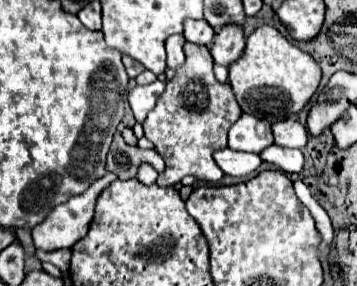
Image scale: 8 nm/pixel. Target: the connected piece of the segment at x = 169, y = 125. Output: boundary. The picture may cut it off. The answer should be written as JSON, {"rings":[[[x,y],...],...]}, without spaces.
{"rings":[[[186,42],[184,54],[186,62],[176,70],[176,76],[168,82],[166,92],[158,98],[158,104],[144,122],[144,136],[166,162],[166,172],[156,180],[158,186],[174,186],[184,176],[196,176],[202,182],[222,180],[224,172],[214,162],[212,154],[226,148],[226,134],[242,114],[232,88],[214,78],[210,50]]]}

